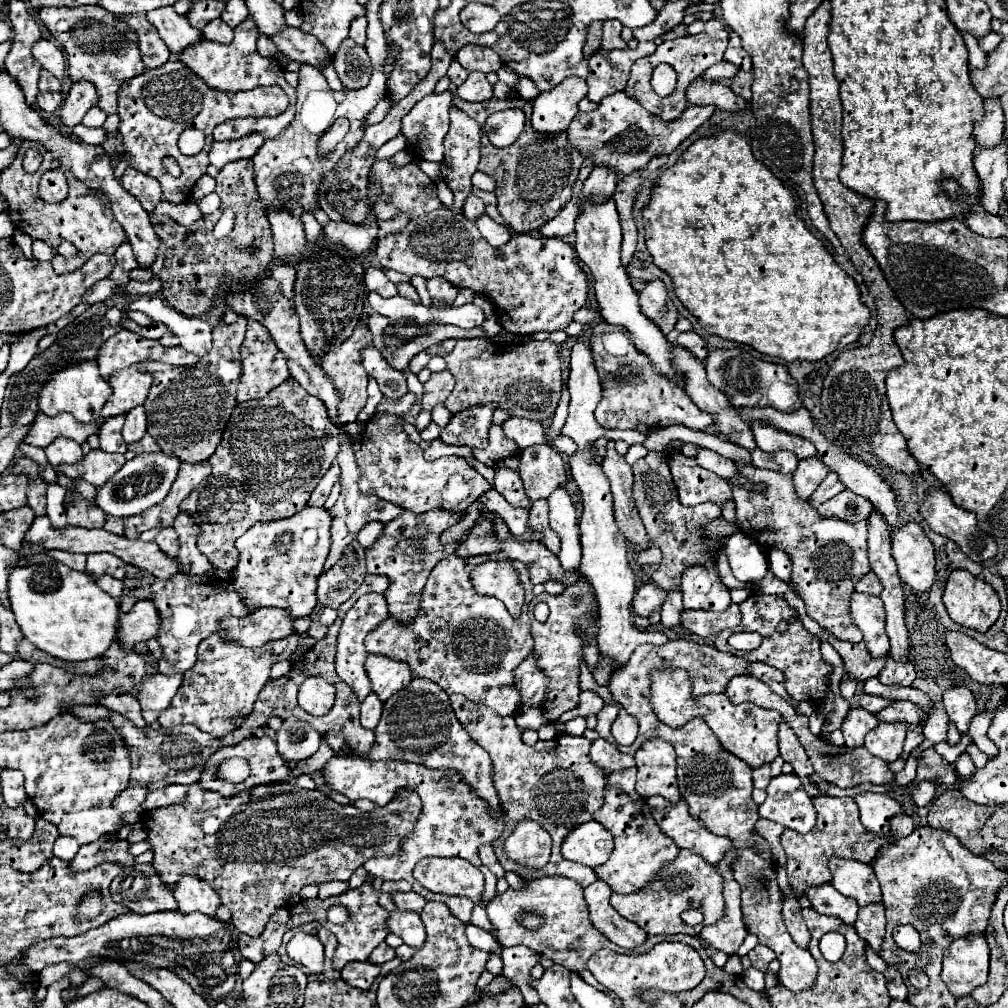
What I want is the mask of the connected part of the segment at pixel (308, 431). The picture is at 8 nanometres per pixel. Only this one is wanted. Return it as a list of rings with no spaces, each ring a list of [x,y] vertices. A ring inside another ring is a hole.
[[[290,377],[264,399],[238,403],[218,449],[208,459],[212,475],[180,505],[202,527],[198,549],[216,569],[232,571],[238,561],[234,541],[256,521],[276,521],[298,513],[336,459],[336,453],[336,425],[332,425],[324,403],[304,393],[296,379]],[[256,407],[268,411],[256,411]]]

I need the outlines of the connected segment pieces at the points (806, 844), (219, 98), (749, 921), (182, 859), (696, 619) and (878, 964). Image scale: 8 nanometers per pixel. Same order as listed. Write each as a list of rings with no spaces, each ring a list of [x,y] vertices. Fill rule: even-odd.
[[[818,795],[818,797],[814,797],[814,809],[818,813],[818,821],[810,833],[800,835],[800,833],[792,833],[790,829],[786,829],[780,837],[786,857],[788,857],[788,861],[786,861],[788,879],[790,879],[792,889],[798,893],[802,893],[802,889],[808,885],[820,885],[820,883],[828,883],[832,879],[828,865],[826,865],[828,857],[840,855],[846,859],[860,859],[860,861],[868,863],[868,861],[872,861],[876,849],[882,843],[882,839],[874,837],[872,833],[868,833],[862,827],[854,799]]]
[[[170,59],[168,63],[164,63],[162,67],[156,69],[146,69],[144,73],[132,77],[132,81],[126,81],[124,85],[120,85],[118,89],[118,115],[122,119],[120,123],[120,135],[124,139],[124,149],[126,153],[132,155],[132,167],[158,179],[162,185],[162,195],[164,199],[172,201],[172,203],[182,203],[190,197],[194,183],[206,173],[208,167],[208,151],[212,145],[212,131],[216,125],[228,121],[228,119],[236,119],[236,117],[264,117],[264,115],[280,115],[284,109],[288,107],[288,97],[286,93],[278,87],[278,85],[270,85],[270,87],[256,87],[252,91],[240,91],[240,93],[220,93],[218,89],[210,89],[208,85],[204,85],[204,81],[200,81],[200,77],[196,77],[196,73],[192,73],[192,69],[188,69],[182,61],[178,59]],[[184,129],[202,129],[206,135],[206,145],[198,155],[186,157],[178,151],[178,137]],[[162,157],[174,157],[182,169],[180,177],[172,177],[166,173],[166,169],[162,169]]]
[[[744,849],[738,853],[738,861],[732,865],[732,871],[734,871],[734,879],[740,883],[740,887],[746,891],[744,893],[744,901],[742,901],[742,913],[744,913],[744,923],[748,927],[750,933],[756,933],[758,935],[758,941],[762,945],[768,945],[778,961],[780,961],[780,983],[794,991],[794,993],[800,993],[804,989],[810,989],[814,983],[816,983],[816,973],[818,973],[818,967],[816,967],[816,961],[814,957],[798,947],[790,933],[786,931],[786,925],[784,925],[784,919],[780,917],[780,905],[782,905],[782,893],[776,885],[776,869],[772,867],[772,863],[764,861],[758,853],[754,853],[752,849]]]
[[[286,781],[256,785],[232,797],[222,797],[216,791],[192,785],[188,789],[188,797],[184,797],[180,805],[150,811],[146,815],[146,827],[148,841],[154,849],[154,867],[170,889],[184,873],[194,873],[200,879],[206,879],[218,891],[222,903],[230,909],[232,925],[240,933],[258,937],[272,913],[286,907],[288,897],[296,895],[304,885],[336,879],[348,881],[352,871],[364,865],[366,859],[400,853],[402,841],[412,833],[418,817],[420,809],[414,809],[414,801],[408,799],[406,789],[398,791],[394,801],[386,807],[376,807],[376,811],[366,813],[354,805],[340,805],[318,789],[306,791],[294,781]]]
[[[730,605],[722,613],[712,613],[712,611],[682,611],[682,625],[700,635],[700,637],[710,637],[720,633],[722,629],[736,627],[740,623],[740,609],[738,605]]]
[[[866,945],[866,961],[868,961],[868,967],[878,971],[878,973],[886,973],[886,963],[880,959],[880,955],[876,951],[872,951],[870,945]]]

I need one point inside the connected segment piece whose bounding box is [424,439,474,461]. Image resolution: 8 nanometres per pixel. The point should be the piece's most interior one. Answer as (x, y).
(438, 449)

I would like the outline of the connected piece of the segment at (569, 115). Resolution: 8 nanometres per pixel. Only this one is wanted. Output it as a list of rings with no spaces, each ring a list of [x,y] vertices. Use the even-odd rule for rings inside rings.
[[[568,77],[562,81],[562,85],[556,85],[552,91],[540,93],[534,99],[534,111],[532,111],[532,127],[538,133],[556,135],[568,129],[570,121],[578,113],[578,101],[584,99],[588,93],[586,81]]]

